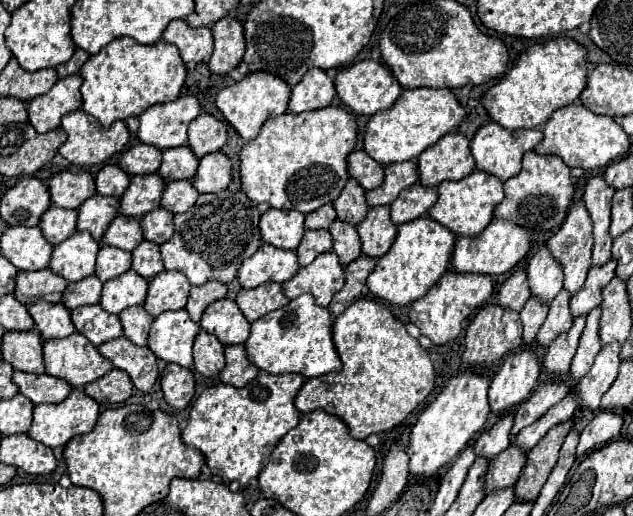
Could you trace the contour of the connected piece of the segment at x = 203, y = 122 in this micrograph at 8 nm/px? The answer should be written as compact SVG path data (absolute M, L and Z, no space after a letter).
M210 114L196 116L188 126L188 148L198 156L218 152L226 144L226 124Z

